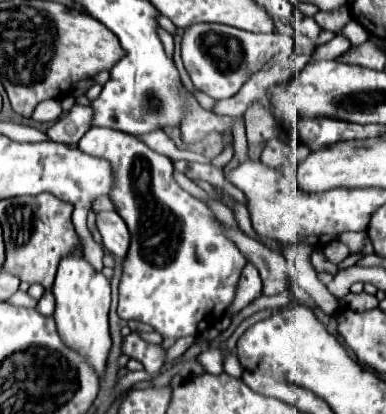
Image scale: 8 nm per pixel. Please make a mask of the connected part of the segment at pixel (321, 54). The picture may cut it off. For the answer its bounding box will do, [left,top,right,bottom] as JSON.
[311,34,351,62]

